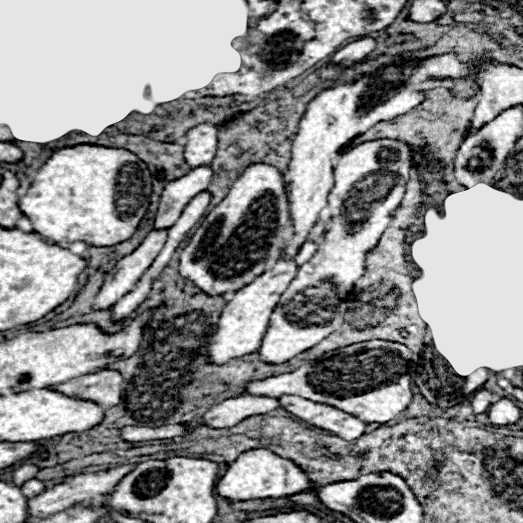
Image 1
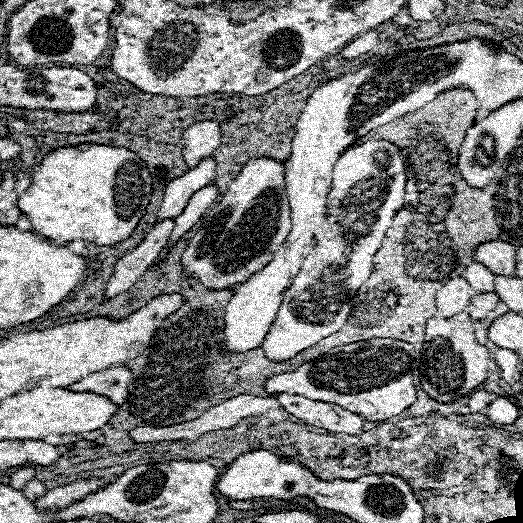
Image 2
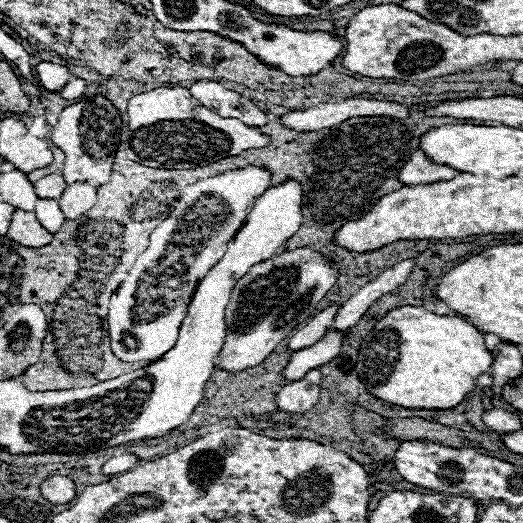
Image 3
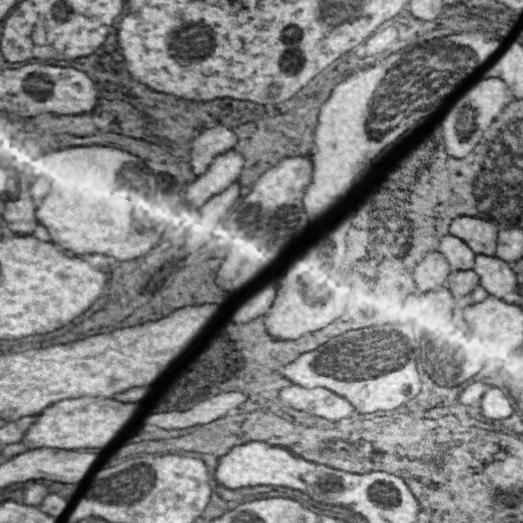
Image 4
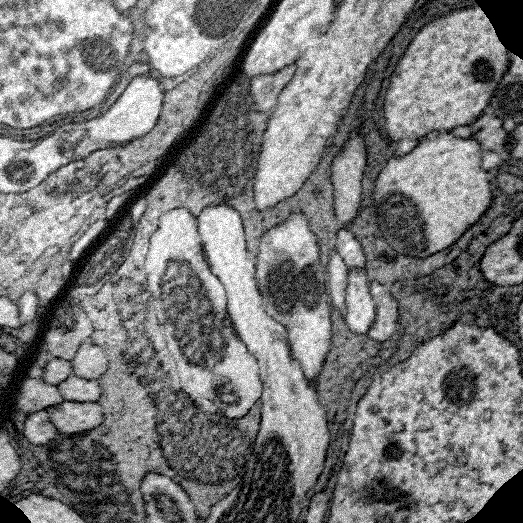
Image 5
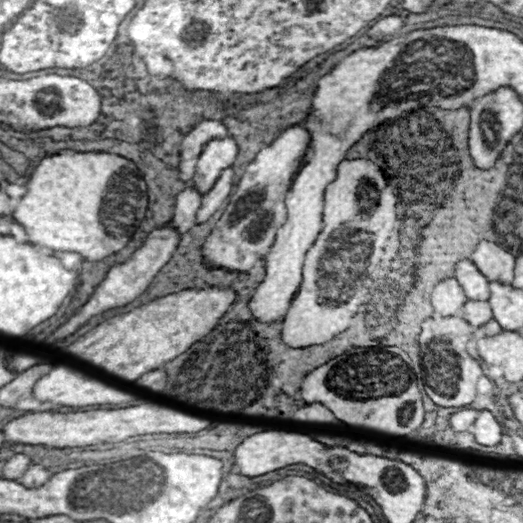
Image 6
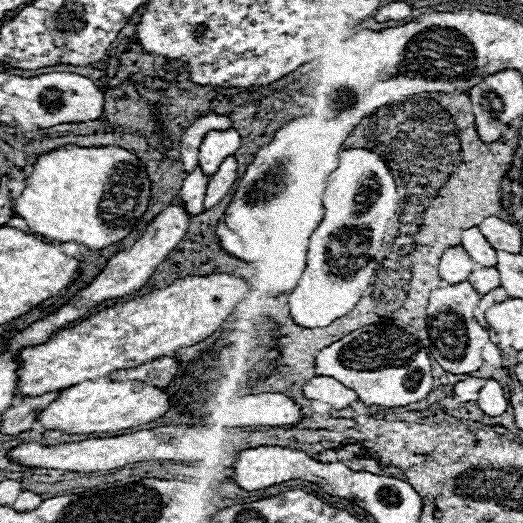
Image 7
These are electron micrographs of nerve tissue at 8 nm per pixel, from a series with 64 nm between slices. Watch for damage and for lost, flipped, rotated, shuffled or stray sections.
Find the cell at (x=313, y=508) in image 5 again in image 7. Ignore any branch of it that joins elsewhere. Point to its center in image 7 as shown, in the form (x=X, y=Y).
(x=398, y=11)

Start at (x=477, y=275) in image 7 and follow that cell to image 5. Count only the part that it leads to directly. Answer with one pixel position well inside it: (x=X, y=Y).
(x=56, y=369)

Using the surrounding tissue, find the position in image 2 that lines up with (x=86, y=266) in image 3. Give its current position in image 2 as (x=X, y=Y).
(x=434, y=227)

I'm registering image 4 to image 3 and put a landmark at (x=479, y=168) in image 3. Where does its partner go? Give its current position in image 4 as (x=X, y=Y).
(x=86, y=406)

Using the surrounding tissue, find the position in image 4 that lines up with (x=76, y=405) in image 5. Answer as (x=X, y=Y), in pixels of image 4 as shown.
(x=468, y=239)

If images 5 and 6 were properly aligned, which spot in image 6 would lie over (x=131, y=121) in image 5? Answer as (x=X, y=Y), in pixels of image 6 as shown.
(x=277, y=447)

